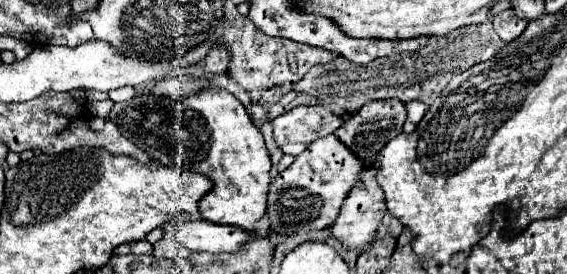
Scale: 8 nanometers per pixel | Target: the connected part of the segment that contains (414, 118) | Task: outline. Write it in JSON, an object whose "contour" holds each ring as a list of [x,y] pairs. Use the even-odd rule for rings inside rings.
{"contour":[[[410,101],[410,103],[406,103],[406,111],[408,111],[408,119],[404,123],[404,133],[412,133],[418,127],[420,119],[424,117],[426,105],[422,101]]]}

